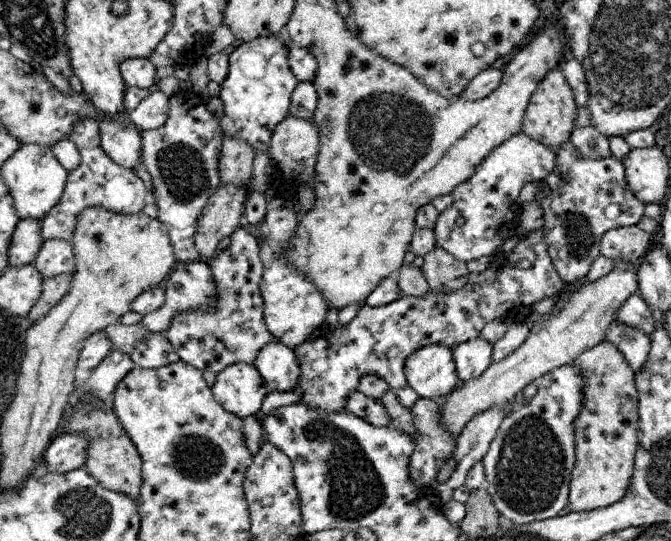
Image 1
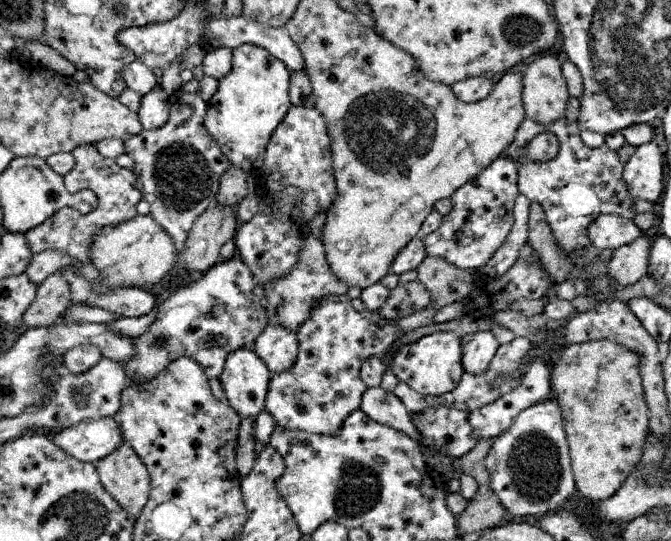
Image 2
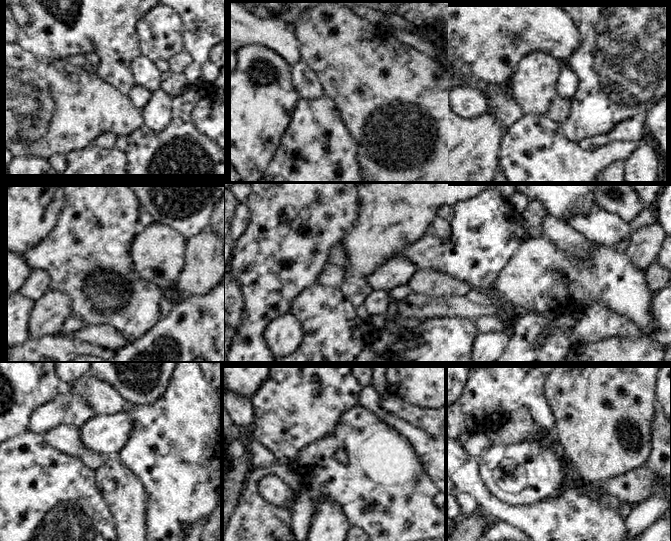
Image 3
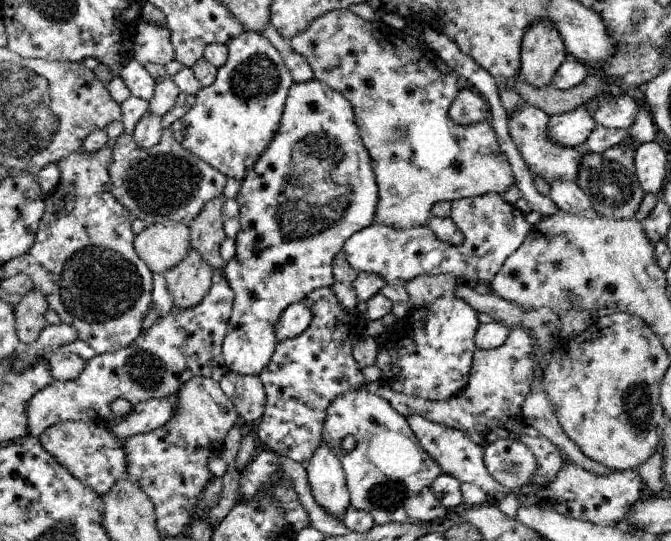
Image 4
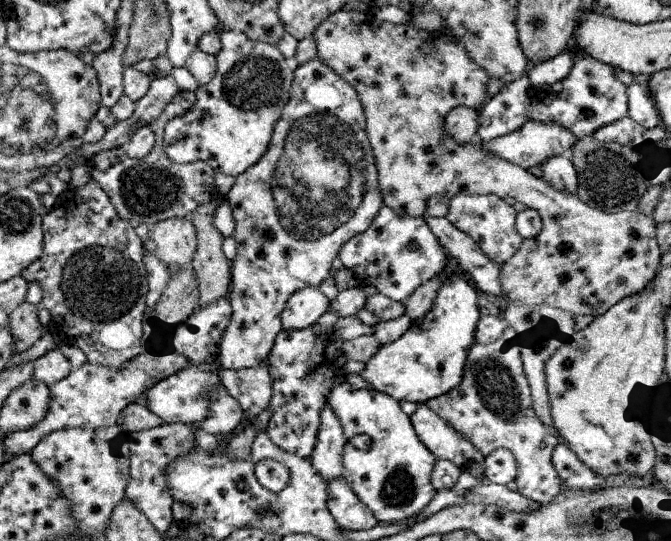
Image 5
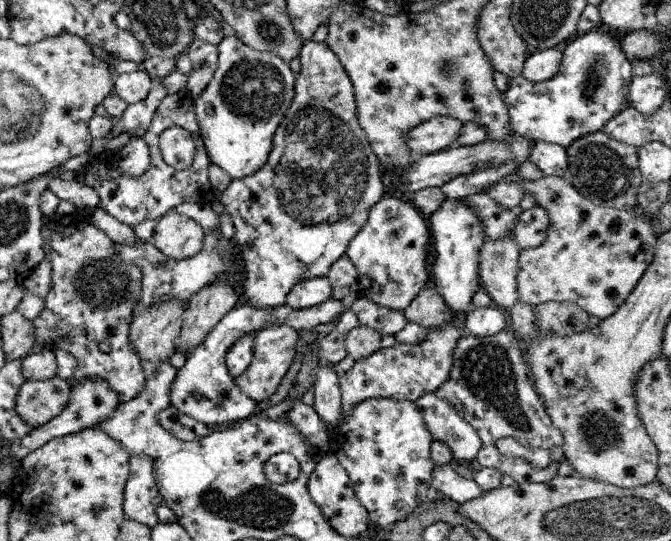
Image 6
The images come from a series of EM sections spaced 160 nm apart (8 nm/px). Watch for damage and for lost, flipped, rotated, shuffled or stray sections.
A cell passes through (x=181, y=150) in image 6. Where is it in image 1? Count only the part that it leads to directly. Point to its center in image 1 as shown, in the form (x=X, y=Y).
(x=257, y=96)

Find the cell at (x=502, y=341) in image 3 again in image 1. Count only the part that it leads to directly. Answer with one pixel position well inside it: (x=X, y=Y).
(x=473, y=359)

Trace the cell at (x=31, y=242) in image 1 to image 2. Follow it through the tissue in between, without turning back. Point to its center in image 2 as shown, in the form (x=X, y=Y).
(x=15, y=255)

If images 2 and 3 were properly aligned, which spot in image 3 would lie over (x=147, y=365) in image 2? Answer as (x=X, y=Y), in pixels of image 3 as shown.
(x=143, y=367)

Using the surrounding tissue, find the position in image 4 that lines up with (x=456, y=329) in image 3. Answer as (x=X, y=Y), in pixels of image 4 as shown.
(x=456, y=324)

